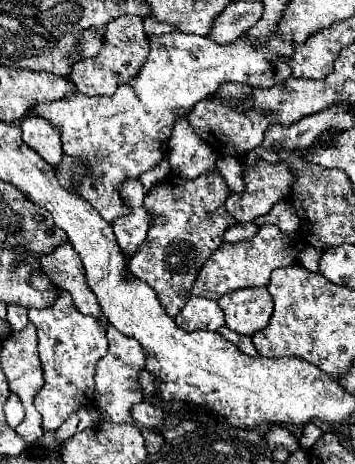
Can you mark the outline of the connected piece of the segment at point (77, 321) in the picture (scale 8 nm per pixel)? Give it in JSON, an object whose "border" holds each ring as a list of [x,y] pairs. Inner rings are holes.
{"border":[[[35,270],[35,274],[31,274],[31,286],[35,286],[35,290],[41,292],[55,292],[57,296],[51,306],[41,310],[37,308],[29,310],[29,320],[37,328],[39,358],[45,374],[45,386],[37,392],[33,404],[43,416],[43,430],[55,430],[79,406],[89,404],[93,400],[95,364],[99,358],[103,358],[103,354],[107,354],[107,338],[103,322],[95,316],[81,314],[75,308],[71,294],[55,286],[51,278],[47,278],[47,274]]]}

